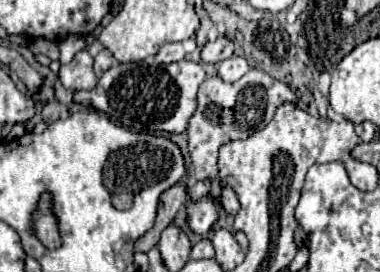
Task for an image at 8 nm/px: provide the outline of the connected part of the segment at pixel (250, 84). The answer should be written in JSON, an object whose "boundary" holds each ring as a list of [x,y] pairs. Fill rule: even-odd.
{"boundary":[[[250,69],[236,83],[226,83],[220,77],[206,79],[198,91],[198,109],[186,129],[196,179],[212,181],[218,175],[218,149],[228,141],[250,137],[256,129],[266,127],[272,121],[274,111],[288,101],[296,101],[296,95],[290,91],[290,87],[272,79],[260,69]]]}

